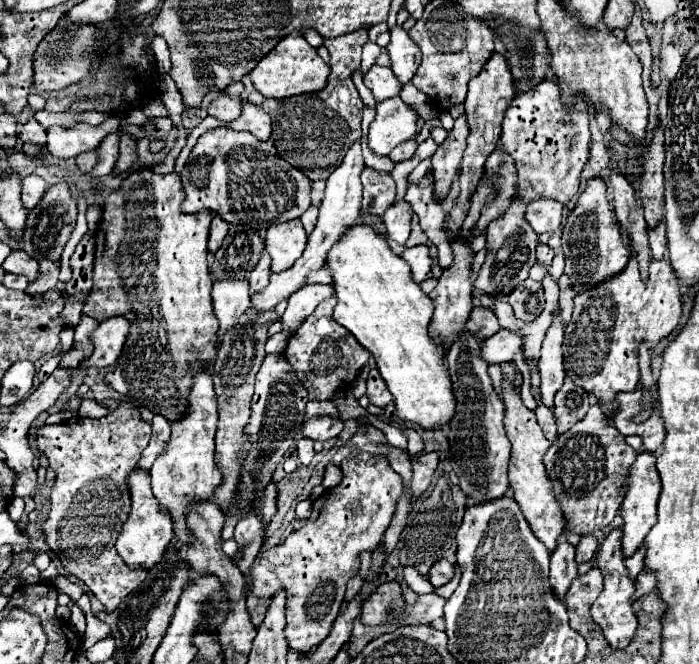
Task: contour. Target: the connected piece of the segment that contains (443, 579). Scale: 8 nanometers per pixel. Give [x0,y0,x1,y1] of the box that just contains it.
[430,560,454,588]

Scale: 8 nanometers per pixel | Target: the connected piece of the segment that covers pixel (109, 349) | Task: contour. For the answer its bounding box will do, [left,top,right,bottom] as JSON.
[80,316,130,368]

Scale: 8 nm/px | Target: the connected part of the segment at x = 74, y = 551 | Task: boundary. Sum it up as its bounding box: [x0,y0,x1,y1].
[36,402,150,612]

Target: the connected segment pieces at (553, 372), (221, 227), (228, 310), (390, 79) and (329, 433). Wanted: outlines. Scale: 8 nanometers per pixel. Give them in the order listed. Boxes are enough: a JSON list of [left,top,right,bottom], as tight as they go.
[[538,312,566,410],[208,216,228,254],[212,278,250,336],[364,66,402,102],[302,416,344,440]]

